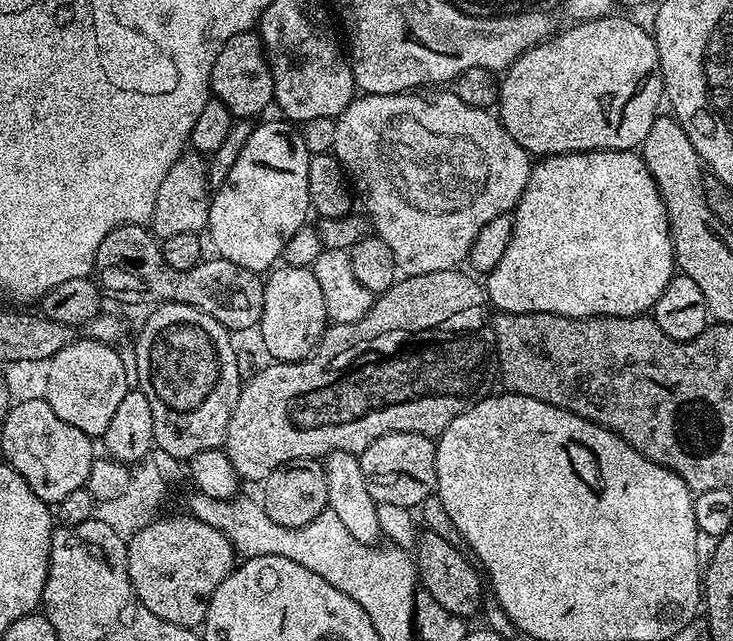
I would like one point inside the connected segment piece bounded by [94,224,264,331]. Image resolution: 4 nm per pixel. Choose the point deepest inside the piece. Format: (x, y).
(130, 262)

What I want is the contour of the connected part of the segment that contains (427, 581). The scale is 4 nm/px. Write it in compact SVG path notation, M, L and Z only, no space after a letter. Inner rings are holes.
M424 530L419 533L416 542L414 563L419 583L450 614L471 618L470 616L475 612L477 615L481 611L482 597L485 595L483 592L486 592L486 588L482 583L482 576L477 565L460 548L450 546L450 542L446 542L446 538L438 538L438 534ZM480 580L482 585L480 585Z

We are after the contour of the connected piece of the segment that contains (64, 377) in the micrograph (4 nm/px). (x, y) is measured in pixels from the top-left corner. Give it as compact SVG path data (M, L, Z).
M88 337L73 340L49 360L48 392L45 400L51 409L88 436L103 437L122 398L129 391L125 366L119 351L110 344Z

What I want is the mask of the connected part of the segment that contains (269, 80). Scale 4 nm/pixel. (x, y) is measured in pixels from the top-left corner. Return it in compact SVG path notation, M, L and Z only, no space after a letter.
M255 31L234 34L234 38L230 38L222 50L218 50L218 59L210 74L210 92L222 102L222 106L226 106L226 110L230 110L233 118L244 122L251 121L251 116L273 107L276 99L274 78L268 65L268 55L264 53L264 43Z

